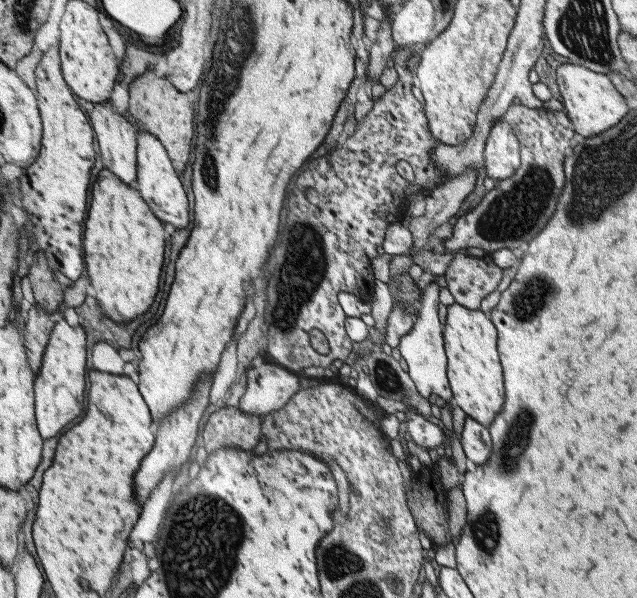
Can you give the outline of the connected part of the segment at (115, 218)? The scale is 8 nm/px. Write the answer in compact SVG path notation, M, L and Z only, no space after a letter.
M108 168L100 172L94 186L92 207L85 249L93 292L114 321L128 323L148 313L156 303L164 275L169 231L138 187L126 183L117 172Z

